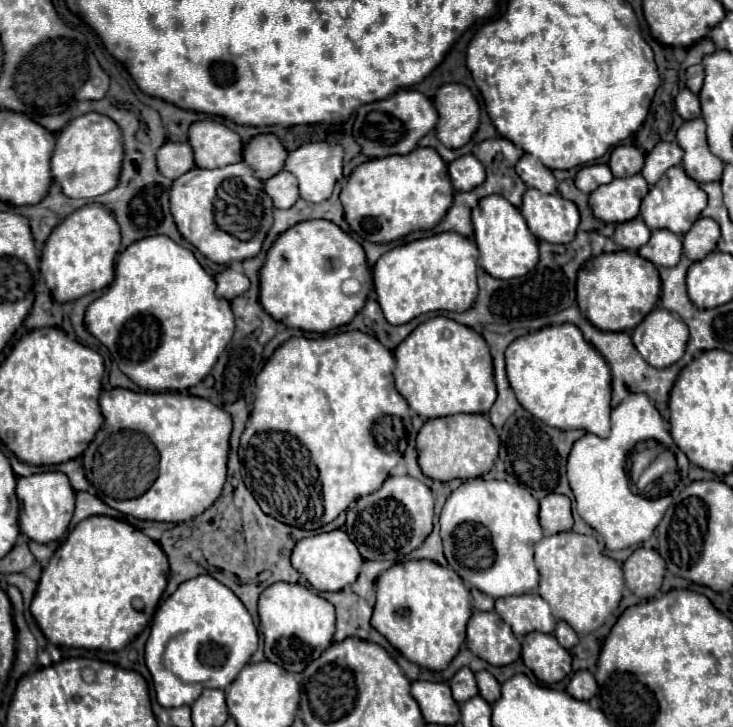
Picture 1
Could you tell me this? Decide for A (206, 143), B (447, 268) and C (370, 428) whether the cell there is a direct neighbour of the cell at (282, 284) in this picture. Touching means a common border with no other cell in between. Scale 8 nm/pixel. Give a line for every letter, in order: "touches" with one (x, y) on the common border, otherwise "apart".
A: apart
B: touches (371, 278)
C: touches (330, 332)

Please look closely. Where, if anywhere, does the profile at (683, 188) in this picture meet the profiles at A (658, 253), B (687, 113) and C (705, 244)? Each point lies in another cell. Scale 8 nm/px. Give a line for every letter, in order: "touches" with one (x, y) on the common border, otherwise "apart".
A: touches (668, 230)
B: apart
C: touches (692, 225)

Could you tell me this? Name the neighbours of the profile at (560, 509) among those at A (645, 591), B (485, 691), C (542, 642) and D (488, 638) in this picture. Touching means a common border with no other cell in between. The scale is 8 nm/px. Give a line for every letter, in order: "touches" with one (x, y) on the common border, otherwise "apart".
A: apart
B: apart
C: apart
D: apart

